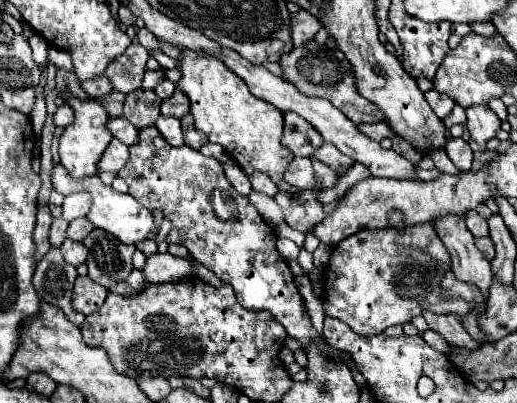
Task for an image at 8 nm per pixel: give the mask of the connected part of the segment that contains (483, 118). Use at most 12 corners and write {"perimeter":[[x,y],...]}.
{"perimeter":[[469,107],[471,139],[485,147],[501,129],[489,107]]}

